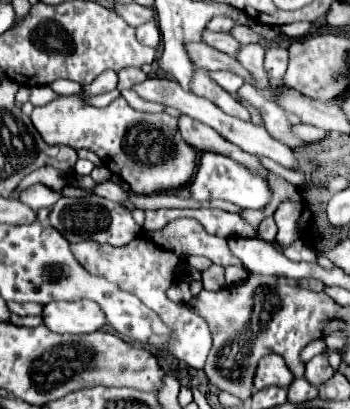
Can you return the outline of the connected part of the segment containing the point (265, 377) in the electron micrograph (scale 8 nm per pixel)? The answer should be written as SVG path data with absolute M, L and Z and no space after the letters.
M270 354L270 356L264 356L258 364L258 370L256 370L256 376L254 376L254 390L262 390L262 388L268 388L268 386L288 388L292 380L294 380L294 376L288 370L282 356Z

